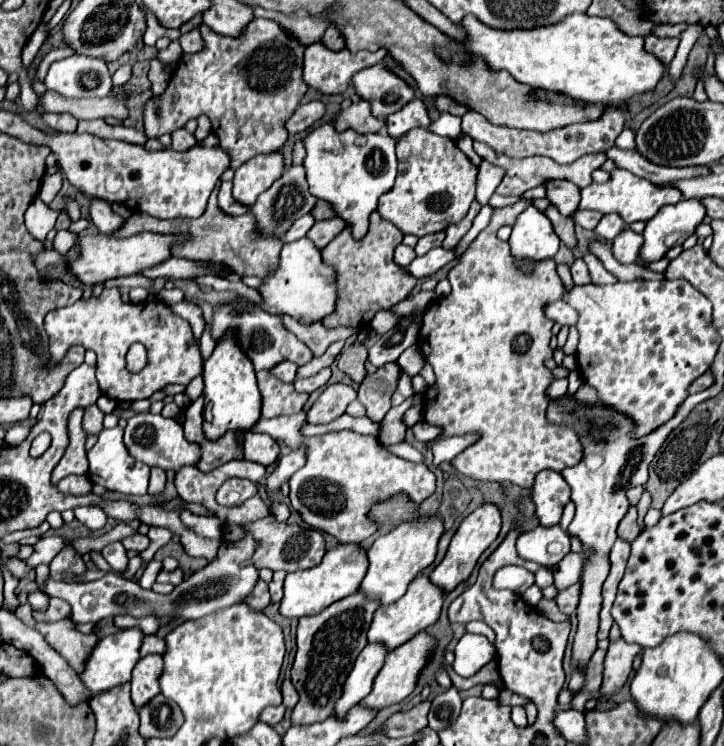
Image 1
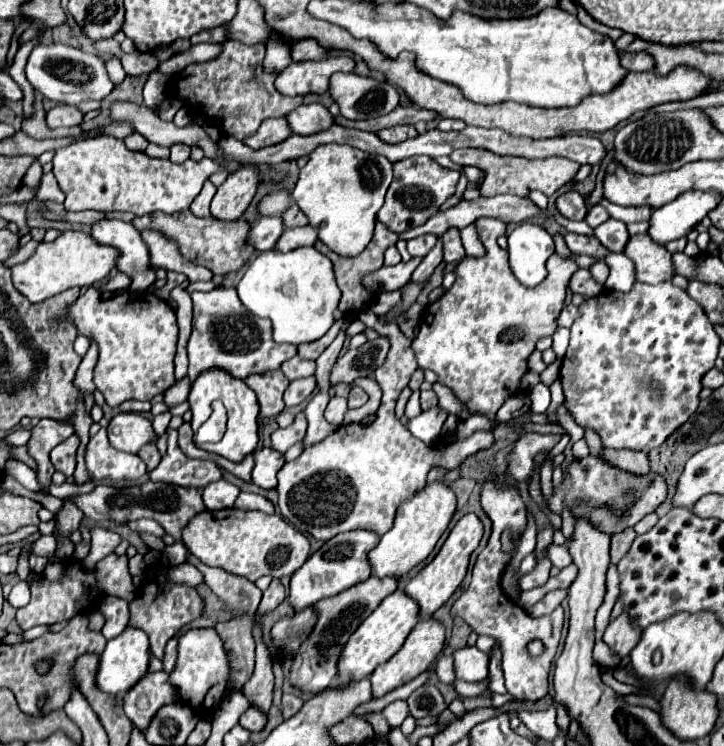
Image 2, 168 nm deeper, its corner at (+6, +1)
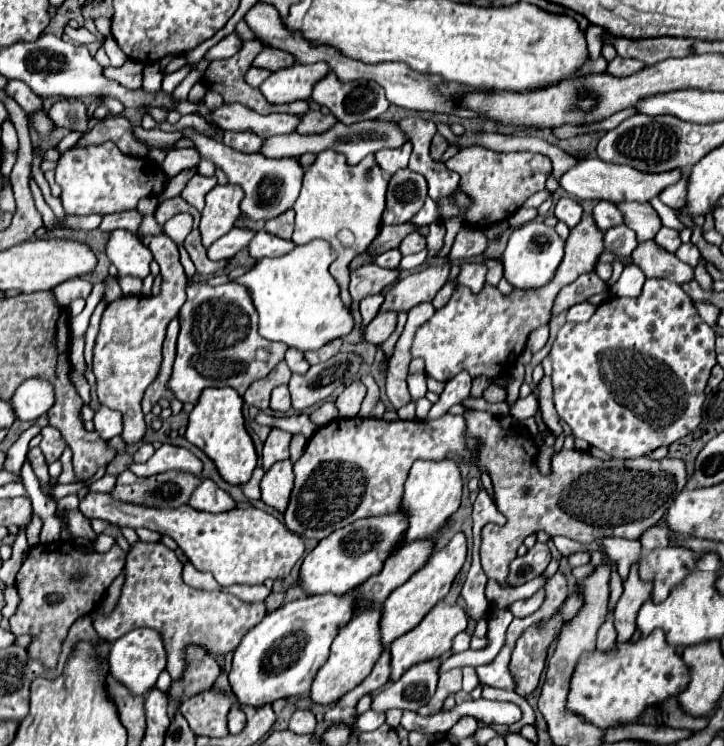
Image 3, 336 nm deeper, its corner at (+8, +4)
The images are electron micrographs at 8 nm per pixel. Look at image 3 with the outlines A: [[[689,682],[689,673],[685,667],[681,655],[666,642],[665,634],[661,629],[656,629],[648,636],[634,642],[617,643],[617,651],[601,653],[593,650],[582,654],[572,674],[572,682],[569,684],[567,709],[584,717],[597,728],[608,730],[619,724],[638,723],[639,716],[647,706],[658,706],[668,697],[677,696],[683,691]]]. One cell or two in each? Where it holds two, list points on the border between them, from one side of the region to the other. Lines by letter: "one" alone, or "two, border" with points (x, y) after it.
A: one

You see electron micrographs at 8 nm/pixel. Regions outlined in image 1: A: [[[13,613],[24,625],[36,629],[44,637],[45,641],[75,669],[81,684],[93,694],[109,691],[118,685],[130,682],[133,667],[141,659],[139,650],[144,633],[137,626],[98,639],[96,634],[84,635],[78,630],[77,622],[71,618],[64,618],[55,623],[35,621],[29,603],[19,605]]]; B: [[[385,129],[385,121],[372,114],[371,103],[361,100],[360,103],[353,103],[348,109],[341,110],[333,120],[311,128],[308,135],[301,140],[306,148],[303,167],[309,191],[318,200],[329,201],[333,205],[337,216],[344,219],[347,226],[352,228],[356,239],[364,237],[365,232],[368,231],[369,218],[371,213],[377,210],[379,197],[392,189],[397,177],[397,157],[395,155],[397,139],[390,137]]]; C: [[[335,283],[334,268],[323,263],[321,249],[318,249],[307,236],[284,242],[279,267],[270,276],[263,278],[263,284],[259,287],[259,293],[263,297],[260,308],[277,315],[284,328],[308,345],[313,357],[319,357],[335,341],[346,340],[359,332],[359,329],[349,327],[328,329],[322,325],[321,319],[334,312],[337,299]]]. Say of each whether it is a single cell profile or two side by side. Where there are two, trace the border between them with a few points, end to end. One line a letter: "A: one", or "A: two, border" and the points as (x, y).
A: two, border (99, 640), (88, 651), (79, 674)
B: two, border (333, 120), (332, 123), (339, 130), (349, 127), (360, 133), (384, 130)
C: two, border (278, 315), (280, 312), (285, 312), (304, 322), (320, 321)

